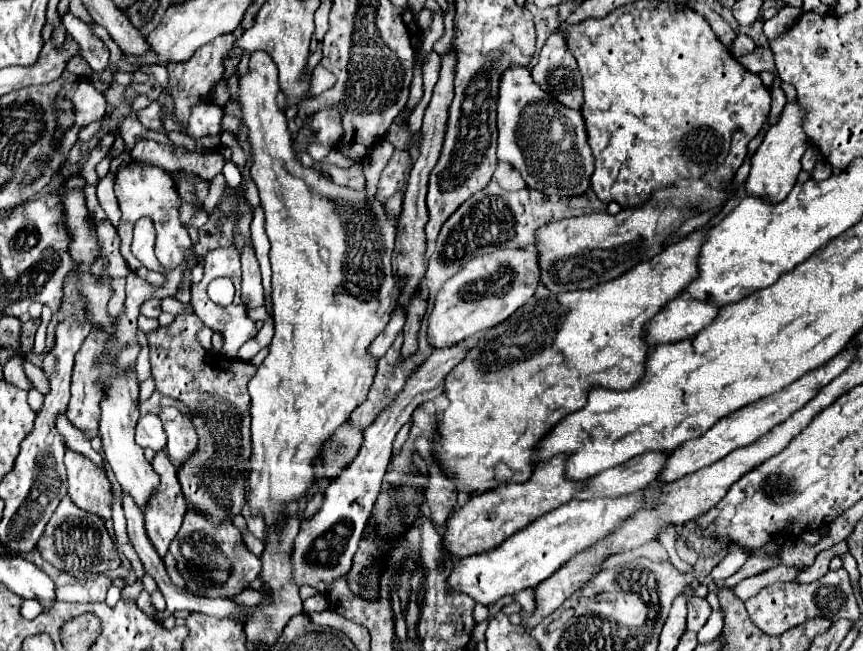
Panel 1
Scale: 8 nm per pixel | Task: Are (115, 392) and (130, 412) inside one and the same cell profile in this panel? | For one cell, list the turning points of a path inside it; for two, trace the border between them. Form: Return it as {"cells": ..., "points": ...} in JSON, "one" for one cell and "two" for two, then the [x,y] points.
{"cells":"one","points":[[120,402]]}

